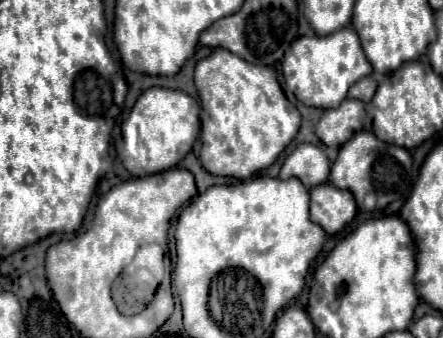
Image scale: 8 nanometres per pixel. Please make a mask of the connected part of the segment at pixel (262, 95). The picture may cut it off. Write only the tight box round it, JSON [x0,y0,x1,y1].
[195,48,301,180]

